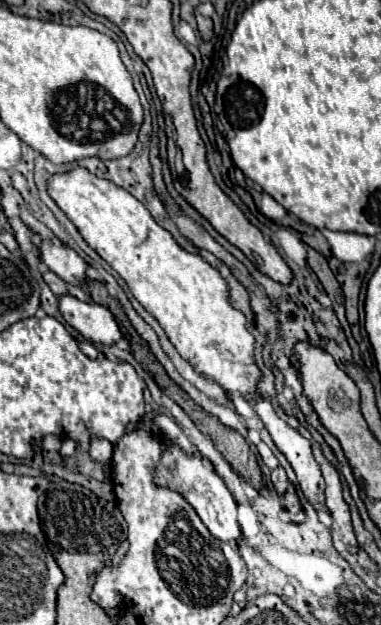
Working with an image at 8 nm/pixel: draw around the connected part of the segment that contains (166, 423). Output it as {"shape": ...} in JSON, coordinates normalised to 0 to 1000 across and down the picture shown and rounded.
{"shape":[[[404,659],[404,678],[409,678],[420,688],[430,688],[446,701],[457,701],[457,707],[472,710],[488,723],[499,723],[499,726],[514,723],[514,717],[499,710],[499,704],[478,694],[472,682],[467,682],[446,666],[430,666],[430,662],[420,662],[420,659]]]}

